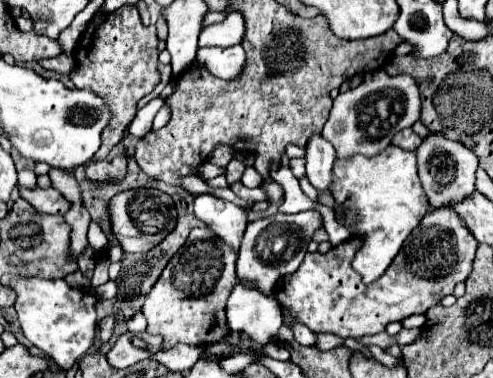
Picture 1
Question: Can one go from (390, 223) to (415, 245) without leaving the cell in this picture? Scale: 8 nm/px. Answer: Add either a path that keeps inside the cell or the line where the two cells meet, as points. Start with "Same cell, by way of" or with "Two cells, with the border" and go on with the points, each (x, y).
Two cells, with the border (374, 282), (384, 274), (386, 268), (393, 262), (395, 255), (402, 249), (406, 238), (412, 230), (416, 229), (416, 226), (419, 226), (427, 211)

